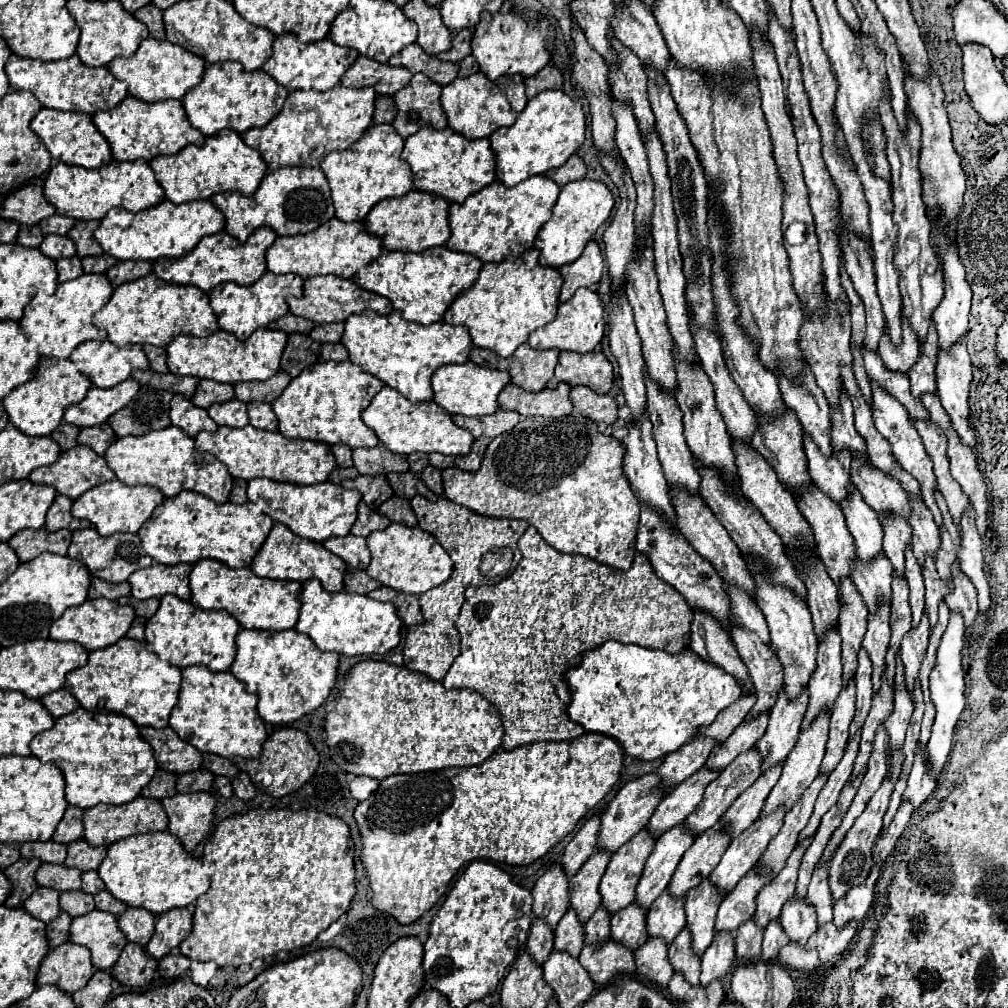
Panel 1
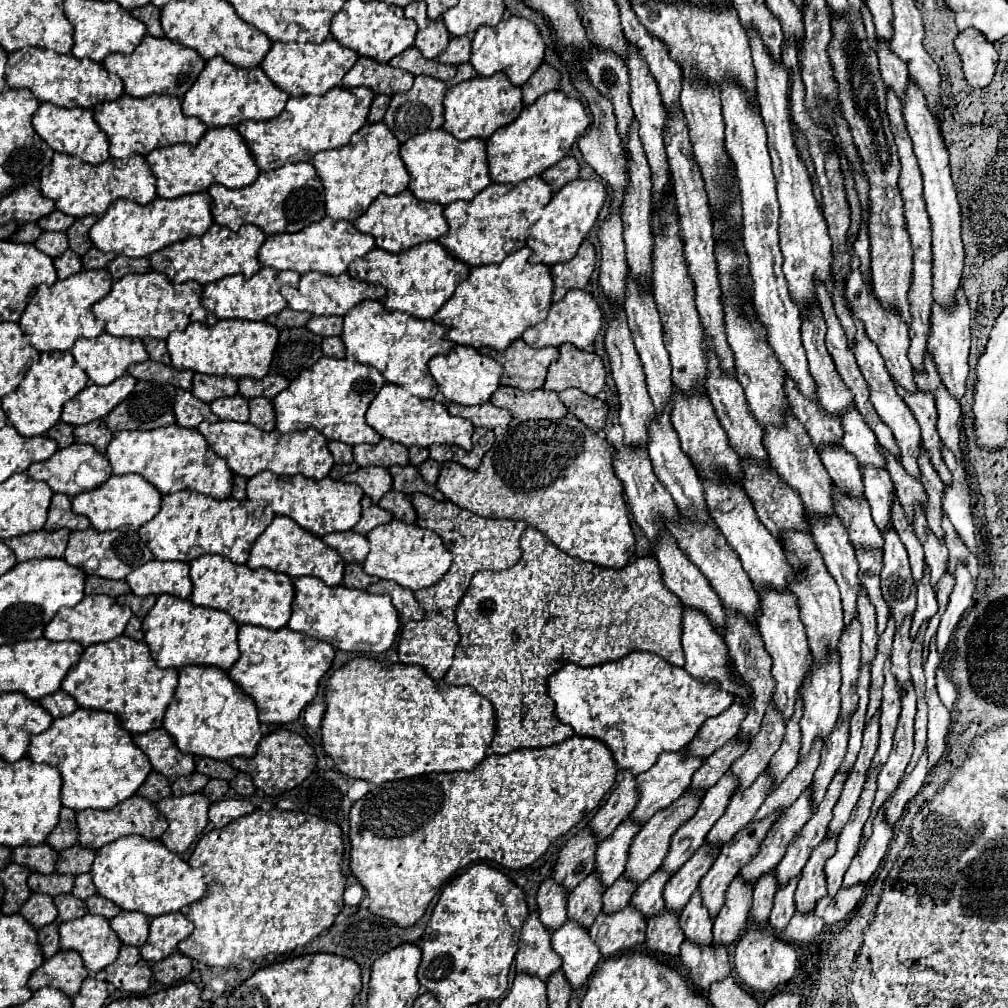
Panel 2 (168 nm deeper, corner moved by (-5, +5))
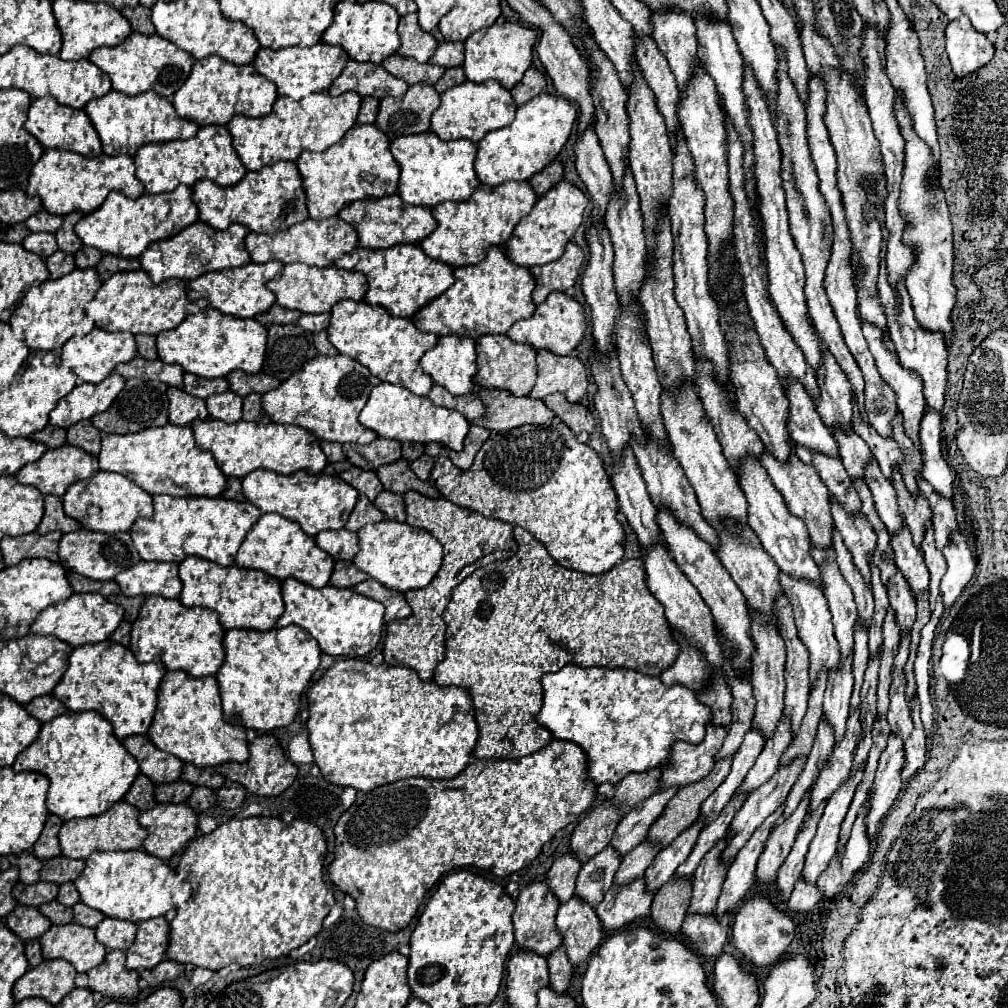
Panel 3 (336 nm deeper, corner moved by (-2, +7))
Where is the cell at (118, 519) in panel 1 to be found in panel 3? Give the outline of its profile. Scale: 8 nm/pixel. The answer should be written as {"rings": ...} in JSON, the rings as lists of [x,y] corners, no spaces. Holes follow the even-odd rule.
{"rings":[[[99,470],[91,478],[75,482],[73,486],[69,486],[69,490],[63,496],[63,510],[65,510],[65,514],[69,518],[75,518],[87,530],[93,530],[93,532],[127,532],[137,518],[149,518],[149,516],[153,516],[153,498],[145,490],[133,486],[133,482],[127,476]]]}

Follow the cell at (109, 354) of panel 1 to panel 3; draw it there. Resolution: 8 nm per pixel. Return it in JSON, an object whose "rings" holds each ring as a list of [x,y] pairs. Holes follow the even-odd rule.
{"rings":[[[93,328],[85,336],[73,336],[61,348],[63,364],[69,366],[77,374],[77,378],[81,378],[83,382],[91,382],[91,384],[99,384],[101,380],[105,380],[113,372],[113,368],[117,364],[129,362],[135,356],[137,356],[137,346],[135,346],[133,334],[129,334],[129,332],[105,332],[101,328]]]}

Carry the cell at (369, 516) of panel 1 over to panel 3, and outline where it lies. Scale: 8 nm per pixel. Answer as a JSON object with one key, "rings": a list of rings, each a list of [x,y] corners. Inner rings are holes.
{"rings":[[[365,494],[359,496],[357,506],[353,508],[353,514],[349,516],[345,528],[349,532],[357,532],[359,528],[363,528],[369,522],[381,522],[385,518],[385,514],[381,514],[381,510],[377,510],[373,506],[373,502],[369,502],[369,498],[365,498]]]}

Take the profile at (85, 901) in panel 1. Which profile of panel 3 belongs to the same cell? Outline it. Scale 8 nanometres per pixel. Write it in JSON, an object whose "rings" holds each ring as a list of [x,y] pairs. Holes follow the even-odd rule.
{"rings":[[[55,900],[47,902],[45,906],[41,906],[39,912],[45,914],[51,920],[51,924],[59,924],[59,926],[61,924],[69,924],[73,920],[73,910],[69,906],[63,906],[63,904],[55,902]]]}

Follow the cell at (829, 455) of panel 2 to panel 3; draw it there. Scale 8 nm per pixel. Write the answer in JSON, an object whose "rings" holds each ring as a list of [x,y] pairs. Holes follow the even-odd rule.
{"rings":[[[785,382],[783,390],[789,398],[789,436],[809,450],[839,456],[837,442],[821,422],[821,416],[817,414],[809,394],[805,394],[805,388],[799,382]]]}

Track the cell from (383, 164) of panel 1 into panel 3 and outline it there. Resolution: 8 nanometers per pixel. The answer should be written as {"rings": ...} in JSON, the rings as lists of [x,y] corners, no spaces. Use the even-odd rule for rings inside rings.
{"rings":[[[373,124],[353,126],[337,144],[323,152],[305,150],[297,160],[297,168],[301,172],[301,180],[307,194],[309,218],[313,220],[337,216],[339,210],[343,210],[355,200],[365,202],[369,198],[391,196],[397,192],[399,182],[399,164],[391,158],[389,138],[381,134],[381,130],[377,130],[377,126]],[[374,176],[377,176],[377,180]],[[374,181],[375,184],[372,184]]]}

